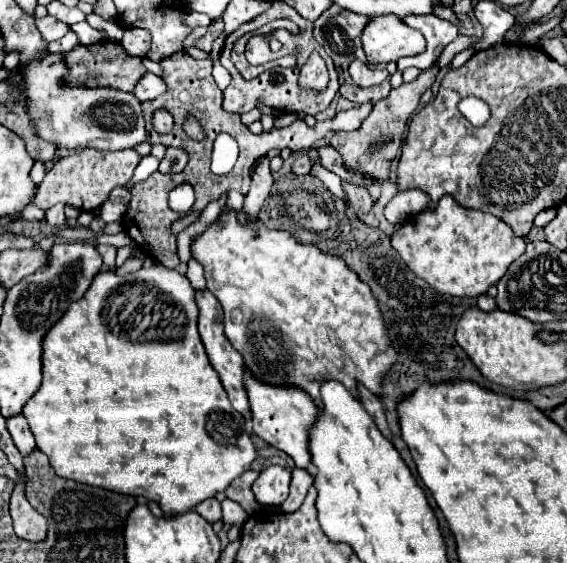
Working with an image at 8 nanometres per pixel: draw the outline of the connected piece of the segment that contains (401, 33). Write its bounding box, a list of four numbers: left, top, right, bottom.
[361,16,425,64]

